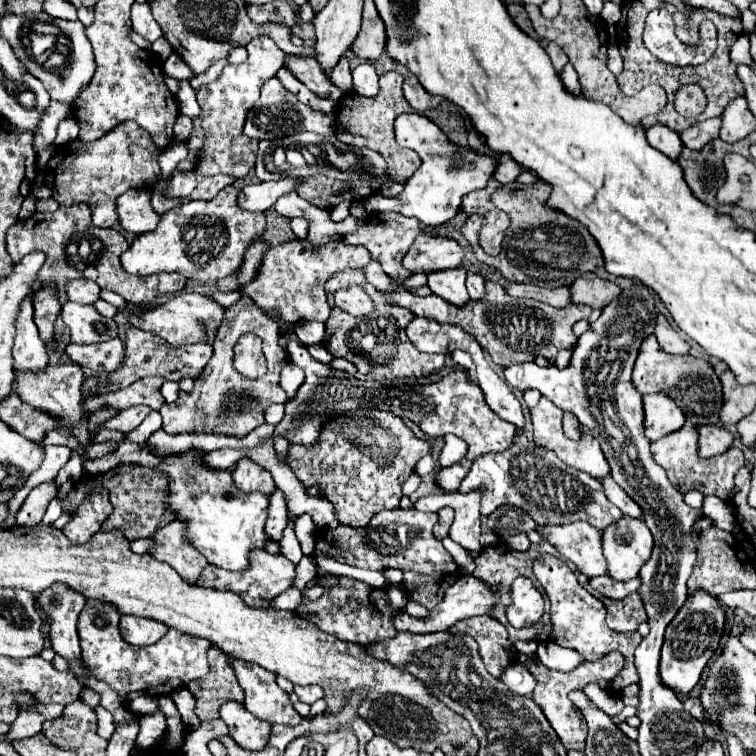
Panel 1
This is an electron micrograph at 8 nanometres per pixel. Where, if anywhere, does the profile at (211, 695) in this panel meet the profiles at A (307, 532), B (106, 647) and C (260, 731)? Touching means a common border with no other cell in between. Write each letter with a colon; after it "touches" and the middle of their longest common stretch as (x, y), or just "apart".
A: apart
B: touches (206, 670)
C: touches (226, 702)

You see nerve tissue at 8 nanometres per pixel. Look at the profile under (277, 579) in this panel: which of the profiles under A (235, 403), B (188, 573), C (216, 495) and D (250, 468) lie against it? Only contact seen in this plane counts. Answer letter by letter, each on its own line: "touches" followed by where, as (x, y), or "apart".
A: apart
B: touches (201, 573)
C: touches (237, 570)
D: apart

